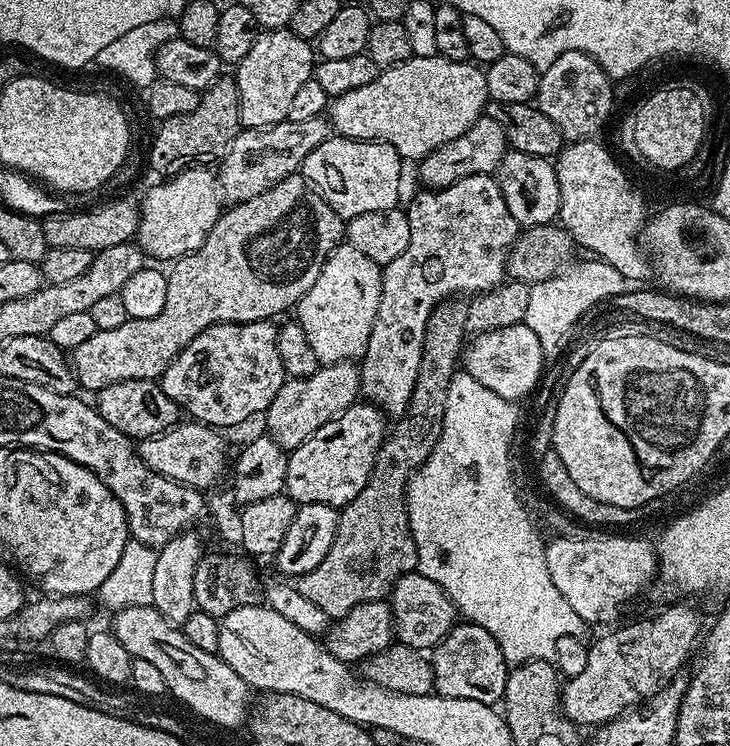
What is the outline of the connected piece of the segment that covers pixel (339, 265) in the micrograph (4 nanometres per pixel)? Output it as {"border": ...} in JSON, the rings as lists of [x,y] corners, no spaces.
{"border":[[[342,242],[330,255],[318,274],[318,282],[306,290],[306,294],[299,300],[294,309],[295,323],[302,326],[306,338],[314,354],[318,354],[321,365],[337,364],[343,360],[353,362],[363,357],[370,342],[370,330],[374,330],[374,318],[378,318],[378,302],[382,298],[382,268],[375,264],[362,250],[354,250],[354,246]]]}

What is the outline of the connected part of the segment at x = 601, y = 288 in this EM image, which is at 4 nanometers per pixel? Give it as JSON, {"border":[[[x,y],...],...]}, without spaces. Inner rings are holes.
{"border":[[[599,258],[587,259],[581,264],[573,263],[556,275],[530,287],[530,303],[526,305],[523,323],[527,324],[530,330],[534,330],[534,334],[538,334],[538,342],[542,346],[545,357],[559,357],[566,340],[564,332],[571,333],[581,323],[579,320],[588,311],[591,313],[598,302],[611,300],[619,292],[625,291],[624,276],[618,274],[614,266]]]}

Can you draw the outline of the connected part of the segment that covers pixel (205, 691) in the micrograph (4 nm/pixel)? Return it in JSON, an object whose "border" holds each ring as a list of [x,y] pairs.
{"border":[[[152,604],[119,609],[110,624],[110,631],[126,646],[137,660],[154,662],[154,667],[166,678],[171,695],[176,695],[190,711],[220,728],[236,728],[250,716],[250,689],[248,683],[214,652],[198,650],[194,642],[184,637],[183,631],[163,616]]]}

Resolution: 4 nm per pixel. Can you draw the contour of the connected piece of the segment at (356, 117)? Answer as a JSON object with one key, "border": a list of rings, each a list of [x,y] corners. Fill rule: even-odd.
{"border":[[[439,54],[430,58],[412,55],[406,62],[395,64],[393,68],[377,71],[374,82],[370,82],[367,86],[358,86],[358,90],[350,90],[346,94],[335,97],[330,104],[330,128],[335,135],[344,136],[347,140],[378,140],[382,144],[389,144],[396,148],[396,153],[405,161],[412,160],[412,162],[418,162],[423,156],[430,154],[430,150],[438,150],[438,146],[442,146],[442,142],[450,142],[450,138],[458,138],[458,134],[466,134],[466,130],[470,130],[470,126],[476,124],[476,119],[479,116],[485,115],[486,108],[484,108],[484,104],[487,105],[488,103],[489,98],[483,67],[477,66],[472,62],[448,60]]]}

